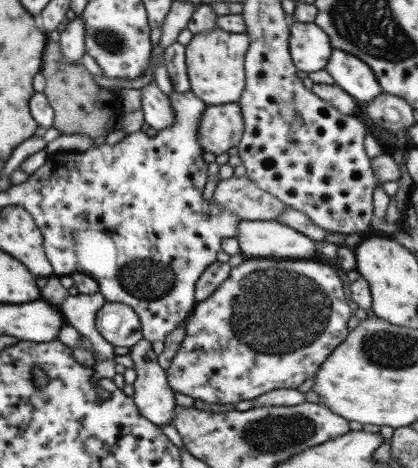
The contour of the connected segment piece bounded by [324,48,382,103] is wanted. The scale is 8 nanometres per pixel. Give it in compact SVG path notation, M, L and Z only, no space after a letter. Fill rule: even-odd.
M332 48L324 69L333 79L333 84L342 88L356 101L358 100L359 102L367 103L376 98L376 96L382 92L373 71L367 66L367 64L362 60L359 60L356 56L337 50L336 48Z

